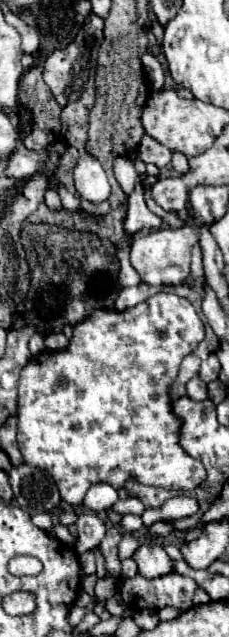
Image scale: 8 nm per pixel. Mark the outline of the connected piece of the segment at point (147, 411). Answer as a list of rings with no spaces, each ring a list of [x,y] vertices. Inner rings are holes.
[[[156,294],[156,296],[148,298],[146,302],[138,304],[136,308],[130,308],[124,312],[94,310],[84,322],[74,326],[70,346],[64,352],[54,352],[54,354],[42,352],[42,354],[34,356],[20,372],[20,380],[18,380],[18,448],[22,452],[24,462],[30,466],[36,464],[38,468],[46,470],[56,480],[60,496],[68,504],[82,504],[86,490],[90,486],[94,486],[96,482],[108,482],[114,488],[122,488],[130,476],[138,478],[142,484],[152,484],[152,486],[162,486],[162,488],[172,488],[172,490],[194,490],[196,486],[200,486],[206,478],[206,470],[200,460],[194,460],[178,446],[180,420],[172,414],[168,390],[178,374],[178,366],[184,360],[186,352],[194,352],[202,340],[204,340],[204,326],[202,326],[198,312],[194,310],[194,306],[188,300],[184,300],[176,294]]]

